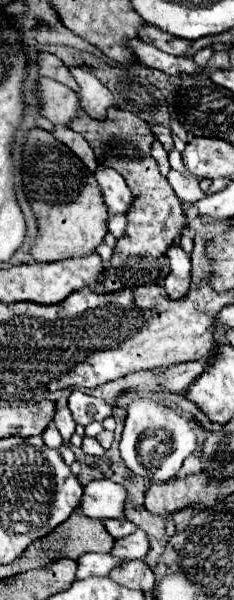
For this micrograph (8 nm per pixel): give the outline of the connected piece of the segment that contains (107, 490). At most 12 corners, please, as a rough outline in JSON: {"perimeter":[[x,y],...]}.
{"perimeter":[[93,480],[83,488],[89,518],[125,518],[125,486]]}

